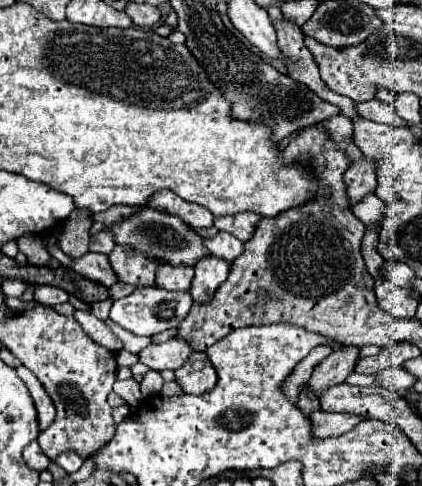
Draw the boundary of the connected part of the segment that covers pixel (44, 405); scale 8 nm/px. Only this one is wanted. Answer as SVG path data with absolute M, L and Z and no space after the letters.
M19 366L17 368L17 374L19 378L25 382L25 386L29 388L33 400L35 400L35 406L37 406L37 414L39 414L39 428L45 430L47 426L53 424L55 420L55 406L53 406L53 400L49 398L49 394L45 392L45 388L41 386L41 382L37 380L37 376L27 370L25 366Z

